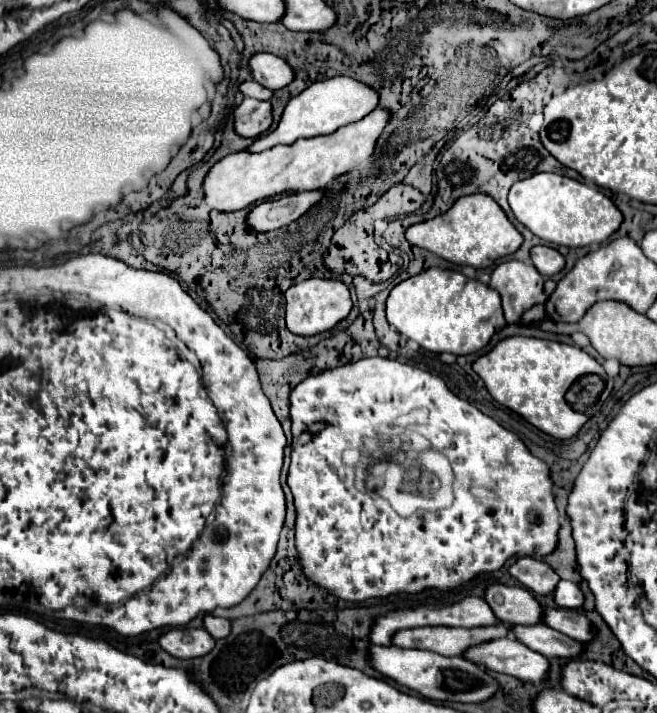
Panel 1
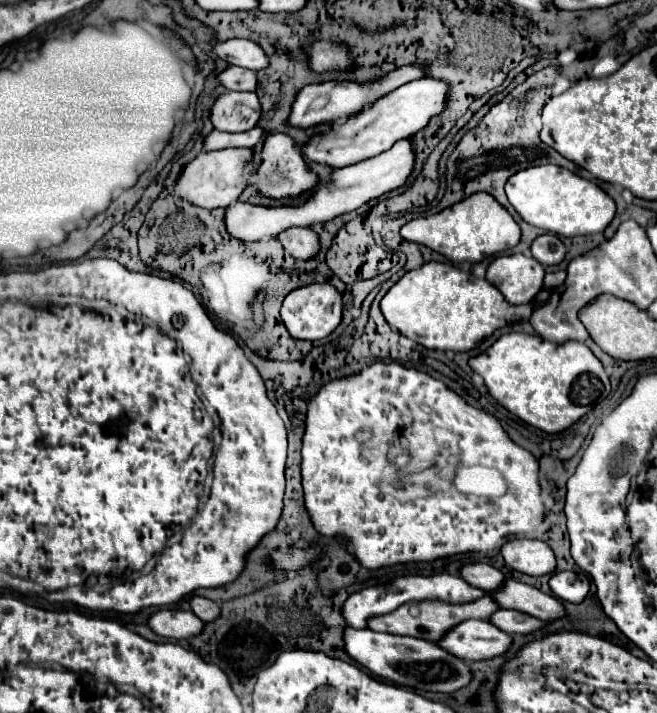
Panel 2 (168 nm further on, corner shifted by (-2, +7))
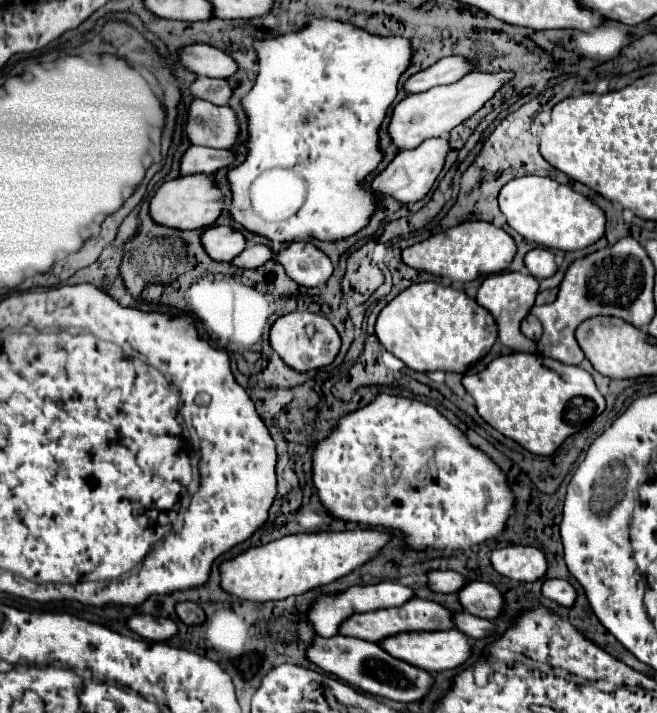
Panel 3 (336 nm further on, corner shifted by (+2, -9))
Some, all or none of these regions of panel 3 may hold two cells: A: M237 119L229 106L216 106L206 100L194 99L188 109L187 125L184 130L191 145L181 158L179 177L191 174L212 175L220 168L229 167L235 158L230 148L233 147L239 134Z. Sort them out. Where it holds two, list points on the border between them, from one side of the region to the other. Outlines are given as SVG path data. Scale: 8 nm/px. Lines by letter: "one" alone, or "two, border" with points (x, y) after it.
A: two, border (191, 145), (210, 147), (229, 149)

